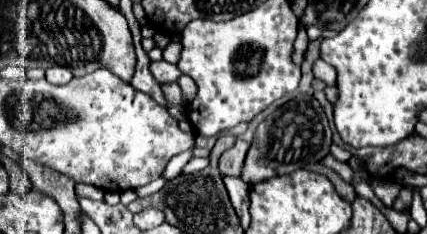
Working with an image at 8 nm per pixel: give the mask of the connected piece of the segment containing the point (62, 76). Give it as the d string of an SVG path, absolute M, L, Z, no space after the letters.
M50 67L46 69L46 79L54 85L66 85L68 81L72 81L72 73L66 67Z

